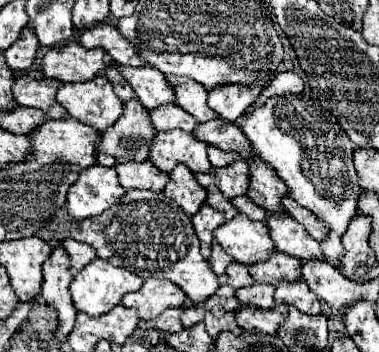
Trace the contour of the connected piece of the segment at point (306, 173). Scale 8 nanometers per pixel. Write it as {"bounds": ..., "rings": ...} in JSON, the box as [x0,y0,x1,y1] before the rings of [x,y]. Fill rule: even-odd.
{"bounds":[237,92,359,266],"rings":[[[311,92],[307,96],[269,98],[265,104],[253,108],[251,114],[243,114],[237,124],[249,138],[257,156],[267,162],[287,184],[293,200],[331,226],[331,234],[321,242],[321,250],[327,262],[337,266],[339,256],[343,254],[341,236],[355,214],[359,196],[353,146],[337,118],[329,110],[323,110],[319,98],[315,98]],[[329,126],[333,126],[331,132],[327,132]]]}

